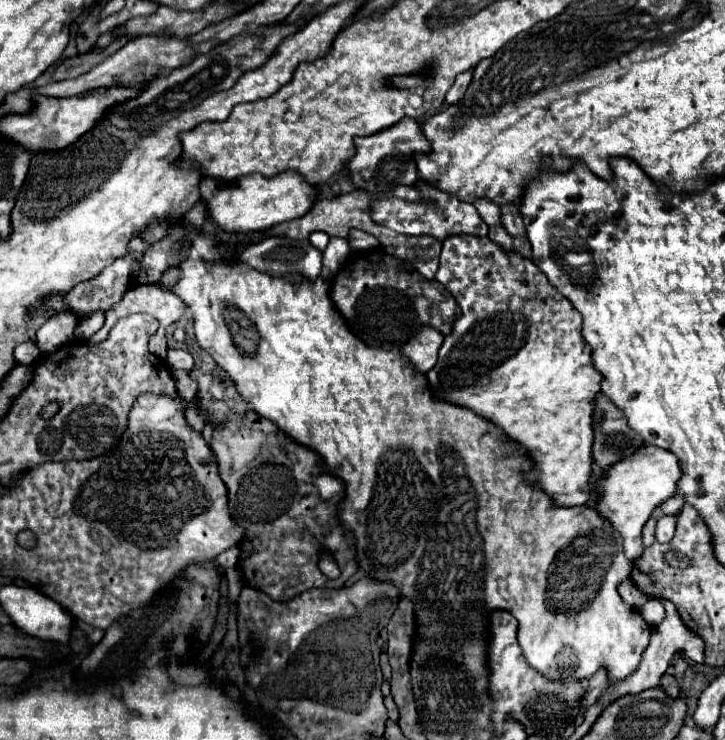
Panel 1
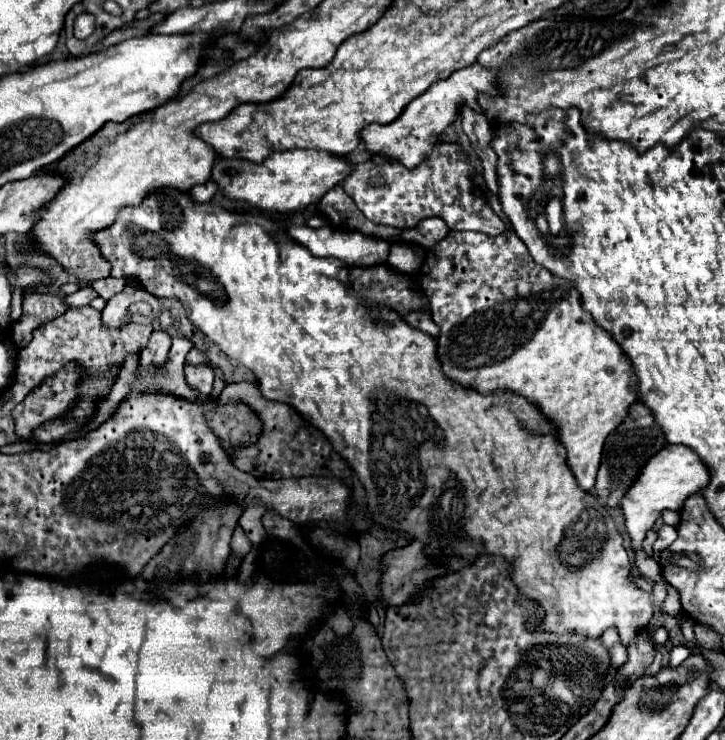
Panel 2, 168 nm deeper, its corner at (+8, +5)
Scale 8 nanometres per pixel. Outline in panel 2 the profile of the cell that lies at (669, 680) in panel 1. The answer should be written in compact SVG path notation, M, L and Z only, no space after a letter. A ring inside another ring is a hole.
M673 646L671 652L669 652L669 666L671 666L671 668L673 668L673 666L677 668L677 666L689 656L689 652L691 652L691 650L685 648L685 646Z

